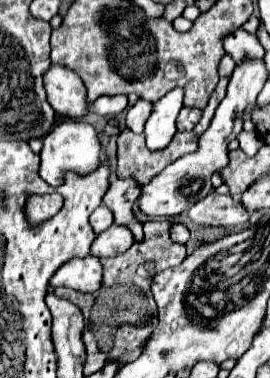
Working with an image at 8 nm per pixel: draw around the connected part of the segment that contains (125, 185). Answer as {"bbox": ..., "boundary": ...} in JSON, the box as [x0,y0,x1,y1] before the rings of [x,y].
{"bbox":[102,178,144,240],"boundary":[[[126,178],[126,180],[114,180],[108,188],[108,192],[104,194],[102,202],[112,210],[114,214],[114,222],[116,224],[124,224],[134,232],[136,240],[144,238],[142,232],[142,224],[134,218],[132,206],[140,196],[140,186],[136,184],[136,180]]]}

